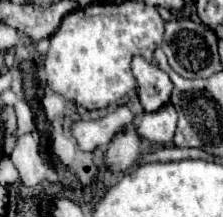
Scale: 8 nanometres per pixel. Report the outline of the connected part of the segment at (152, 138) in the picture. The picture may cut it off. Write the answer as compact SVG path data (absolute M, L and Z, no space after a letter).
M169 104L153 114L143 114L141 122L137 122L139 138L151 144L171 144L177 130L177 112Z

